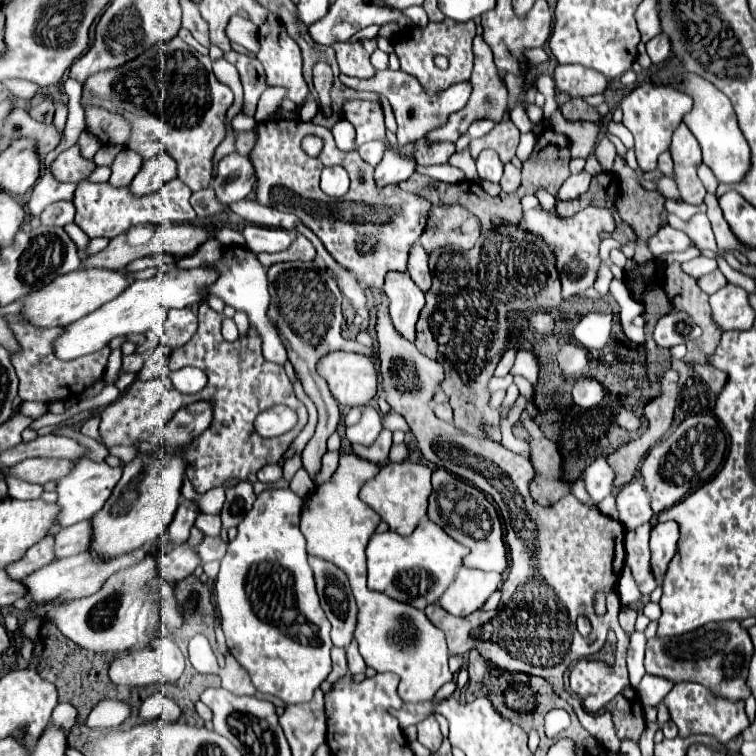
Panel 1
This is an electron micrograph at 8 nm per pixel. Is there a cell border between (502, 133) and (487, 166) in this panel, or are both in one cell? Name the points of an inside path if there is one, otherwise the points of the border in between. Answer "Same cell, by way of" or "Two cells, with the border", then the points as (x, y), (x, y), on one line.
Two cells, with the border (475, 158), (478, 158), (478, 155), (483, 150), (493, 149), (496, 153), (498, 153), (499, 158), (502, 160), (502, 163), (504, 164)

